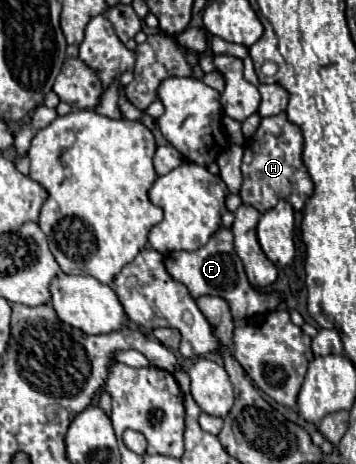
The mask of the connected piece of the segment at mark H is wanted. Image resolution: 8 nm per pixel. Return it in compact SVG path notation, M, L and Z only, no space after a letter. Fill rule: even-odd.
M284 112L262 118L258 130L246 140L242 174L244 182L240 188L240 198L244 204L258 208L258 212L266 212L274 208L278 200L290 200L294 210L304 210L314 186L302 164L302 130L292 124Z

